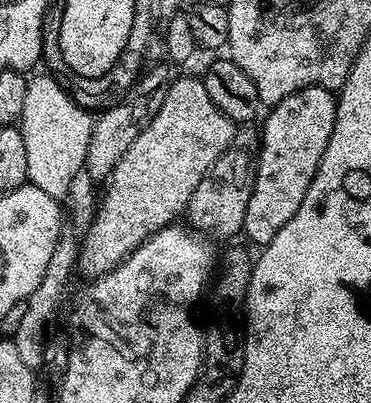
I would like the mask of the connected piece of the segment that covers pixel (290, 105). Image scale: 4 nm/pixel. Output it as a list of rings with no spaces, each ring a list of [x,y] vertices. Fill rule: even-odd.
[[[317,85],[306,87],[271,106],[267,113],[263,118],[264,130],[258,133],[254,191],[250,191],[242,230],[243,236],[248,236],[256,247],[268,245],[302,207],[302,199],[306,199],[306,191],[320,166],[322,151],[330,143],[330,131],[334,131],[336,97],[333,90]]]

